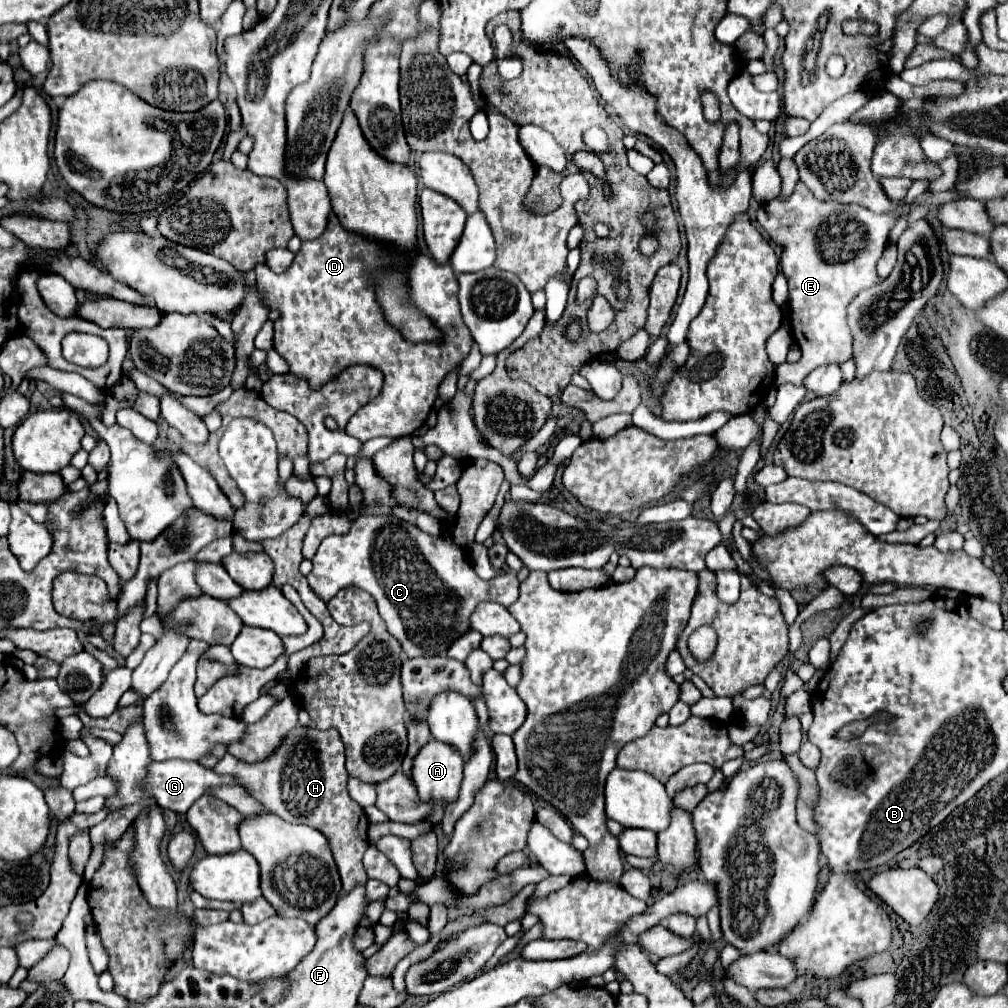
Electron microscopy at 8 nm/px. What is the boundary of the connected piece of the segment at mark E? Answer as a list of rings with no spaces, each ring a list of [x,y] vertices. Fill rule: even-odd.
[[[798,182],[794,192],[786,200],[770,200],[762,204],[756,210],[756,220],[758,224],[768,232],[768,236],[784,248],[780,256],[780,268],[782,274],[788,280],[788,308],[790,308],[790,328],[792,336],[796,340],[802,358],[796,364],[784,364],[782,368],[776,368],[776,386],[782,384],[794,384],[802,386],[806,376],[826,364],[826,362],[846,362],[852,356],[852,334],[846,318],[846,308],[848,304],[866,288],[872,288],[880,284],[882,280],[876,274],[876,262],[880,260],[888,234],[896,220],[905,211],[903,200],[897,202],[896,208],[889,213],[876,214],[870,210],[862,210],[860,206],[842,206],[842,204],[832,204],[832,202],[822,202],[818,200],[804,182]]]

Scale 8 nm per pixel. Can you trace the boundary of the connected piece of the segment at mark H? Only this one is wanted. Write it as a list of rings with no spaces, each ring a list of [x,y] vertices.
[[[296,728],[280,746],[262,762],[242,762],[232,754],[226,754],[216,766],[214,772],[220,774],[238,774],[240,784],[262,802],[268,812],[278,814],[286,822],[308,824],[318,828],[330,840],[334,860],[344,884],[344,890],[350,890],[354,882],[368,880],[362,868],[362,854],[368,848],[368,818],[364,810],[348,796],[346,790],[346,766],[344,766],[344,744],[336,728],[318,730],[318,728]]]

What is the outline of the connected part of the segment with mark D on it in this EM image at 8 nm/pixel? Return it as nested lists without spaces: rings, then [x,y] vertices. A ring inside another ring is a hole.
[[[332,216],[326,234],[322,234],[316,240],[302,242],[300,252],[296,254],[292,266],[286,272],[274,274],[270,268],[260,268],[260,266],[256,268],[256,282],[262,296],[266,298],[266,306],[282,314],[282,318],[274,322],[274,350],[290,364],[292,374],[308,378],[314,386],[318,386],[324,380],[330,380],[332,376],[348,368],[350,364],[370,364],[370,366],[378,366],[384,372],[382,392],[364,408],[360,408],[346,425],[346,433],[362,442],[376,436],[402,438],[412,434],[416,428],[420,428],[426,422],[434,406],[434,400],[438,398],[440,382],[448,372],[456,370],[462,364],[462,360],[470,354],[474,344],[470,330],[466,330],[466,324],[462,322],[462,316],[460,316],[458,280],[454,276],[452,266],[450,264],[440,266],[424,254],[418,254],[406,266],[410,298],[420,312],[424,312],[428,318],[434,320],[434,324],[444,332],[444,338],[438,346],[434,342],[408,344],[394,328],[390,328],[384,320],[384,314],[374,294],[374,272],[382,268],[386,262],[388,262],[388,256],[378,242],[366,240],[362,236],[356,236],[344,230],[338,218]]]

